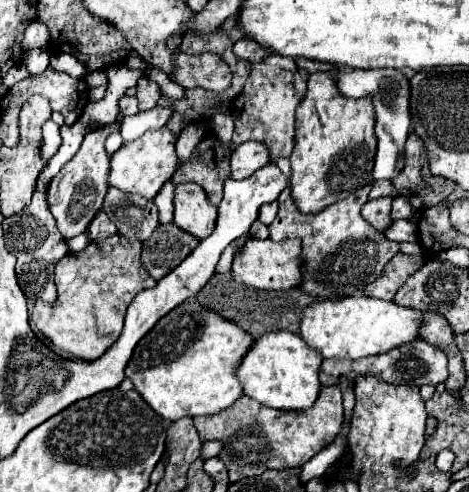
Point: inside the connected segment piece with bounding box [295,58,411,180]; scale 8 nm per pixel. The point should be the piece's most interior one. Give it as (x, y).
(389, 89)

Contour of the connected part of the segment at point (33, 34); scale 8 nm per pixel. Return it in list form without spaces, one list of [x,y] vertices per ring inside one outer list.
[[[33,22],[27,30],[25,30],[25,38],[23,38],[23,50],[31,50],[31,48],[43,48],[49,42],[49,28],[41,22]]]

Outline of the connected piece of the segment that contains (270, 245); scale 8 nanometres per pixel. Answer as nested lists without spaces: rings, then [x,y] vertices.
[[[251,238],[243,246],[243,250],[235,256],[231,276],[237,278],[237,282],[241,282],[241,284],[255,286],[255,288],[261,288],[261,290],[289,290],[289,288],[299,286],[299,282],[303,278],[301,240],[295,238],[295,240],[273,242],[271,238],[267,238],[267,240]]]

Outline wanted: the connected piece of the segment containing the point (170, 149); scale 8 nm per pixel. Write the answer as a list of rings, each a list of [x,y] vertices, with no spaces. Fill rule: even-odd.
[[[167,126],[159,130],[147,130],[141,138],[133,142],[125,142],[113,156],[111,156],[111,176],[109,184],[117,186],[123,192],[129,194],[141,194],[145,198],[153,198],[161,186],[173,176],[177,170],[177,154],[175,154],[175,142],[177,134],[173,134]]]

